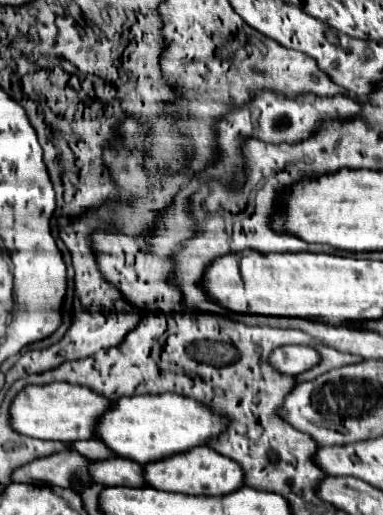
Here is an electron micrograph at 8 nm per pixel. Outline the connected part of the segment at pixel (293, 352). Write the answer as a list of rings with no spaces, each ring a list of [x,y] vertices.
[[[279,346],[269,354],[269,364],[283,374],[299,374],[319,362],[319,354],[309,346]]]

